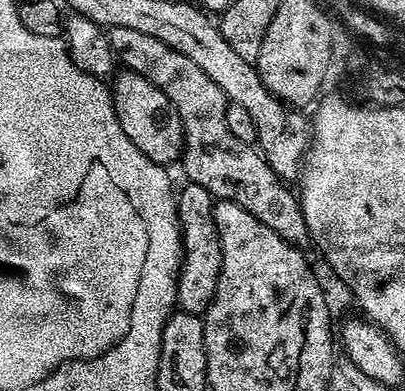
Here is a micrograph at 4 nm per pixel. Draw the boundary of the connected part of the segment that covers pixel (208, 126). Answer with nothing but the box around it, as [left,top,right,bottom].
[107,28,309,245]

